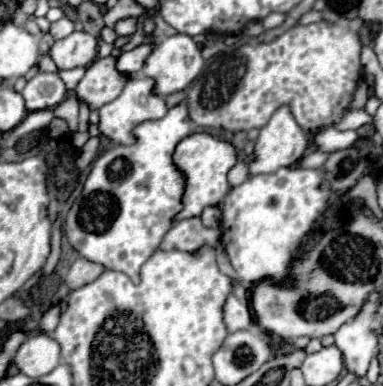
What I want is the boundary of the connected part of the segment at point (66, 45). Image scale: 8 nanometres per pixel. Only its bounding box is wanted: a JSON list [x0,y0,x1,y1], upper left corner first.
[50,32,96,68]

